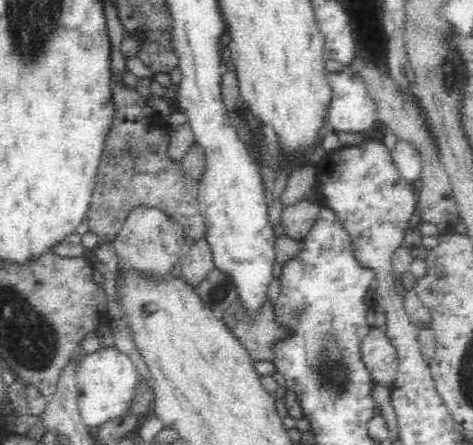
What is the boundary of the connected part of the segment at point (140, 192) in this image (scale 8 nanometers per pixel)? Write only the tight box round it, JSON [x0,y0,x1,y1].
[87,83,205,241]

